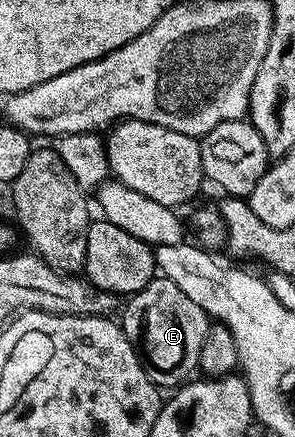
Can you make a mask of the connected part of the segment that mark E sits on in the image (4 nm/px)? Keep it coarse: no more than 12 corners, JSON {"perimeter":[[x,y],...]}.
{"perimeter":[[156,276],[121,313],[149,379],[198,370],[207,312]]}

